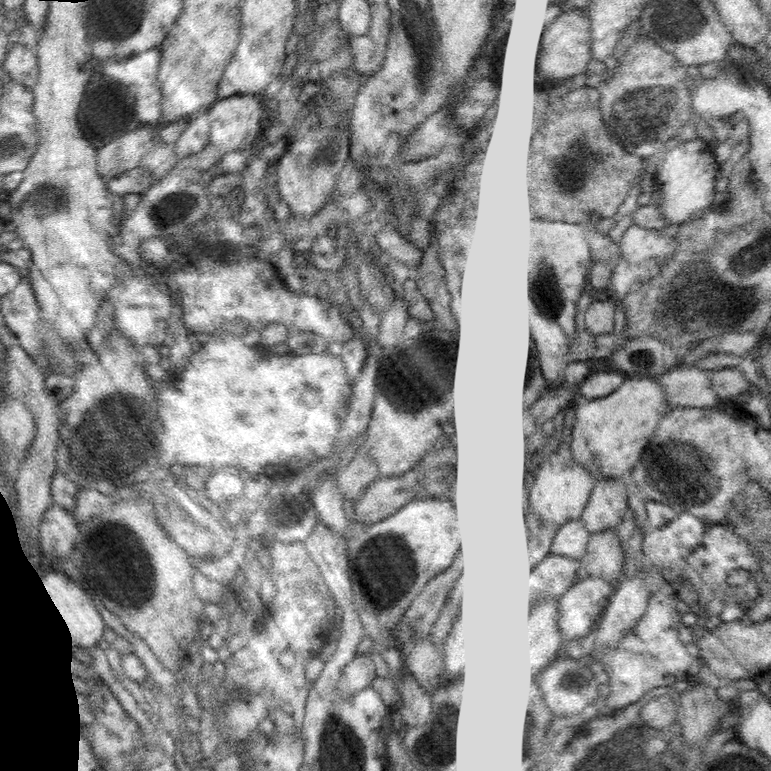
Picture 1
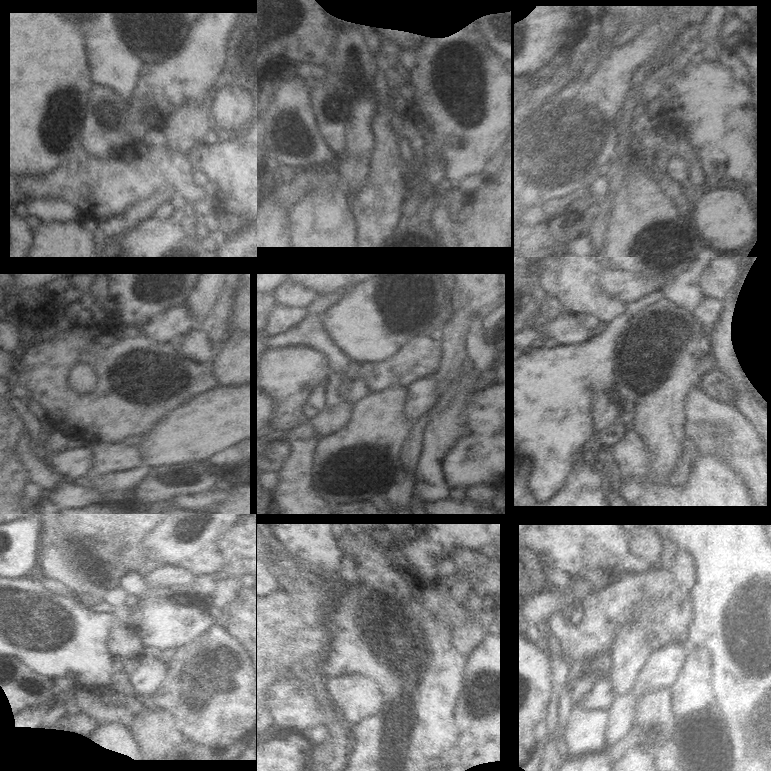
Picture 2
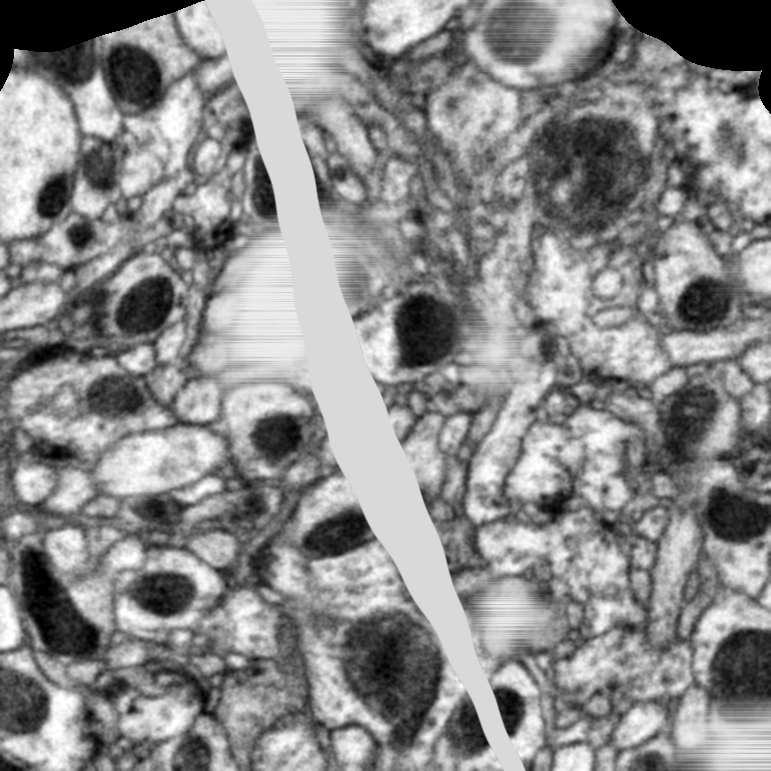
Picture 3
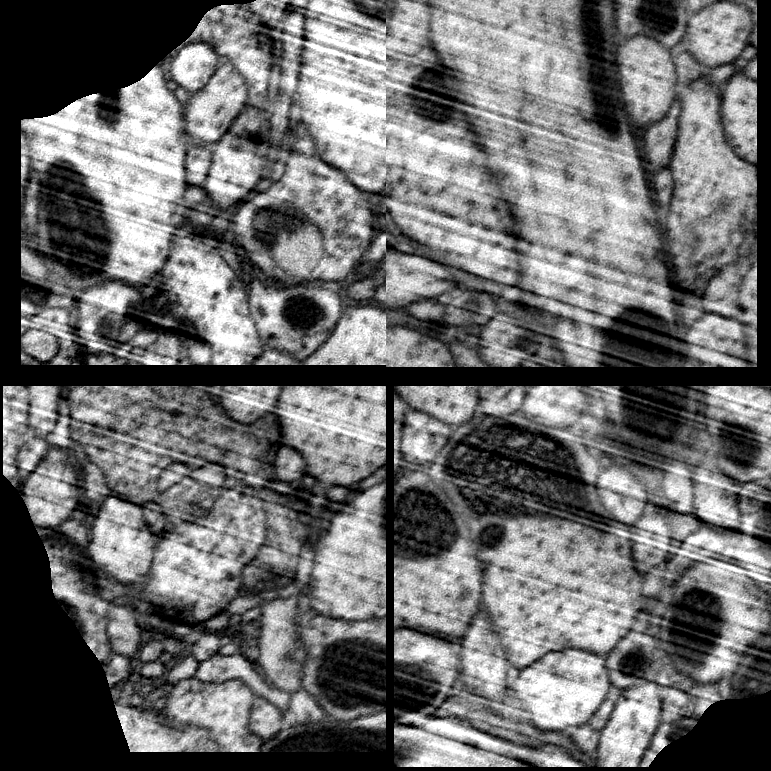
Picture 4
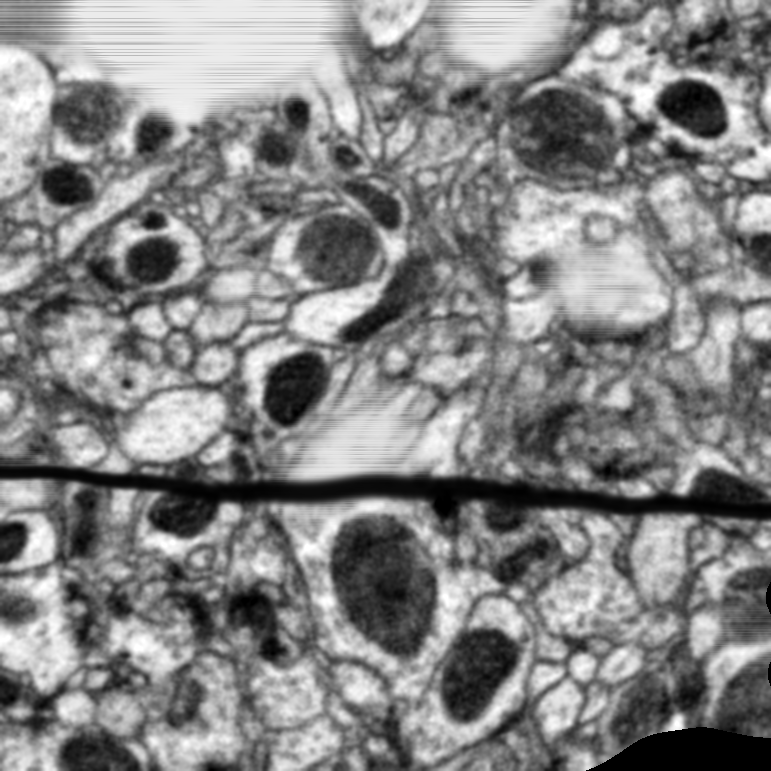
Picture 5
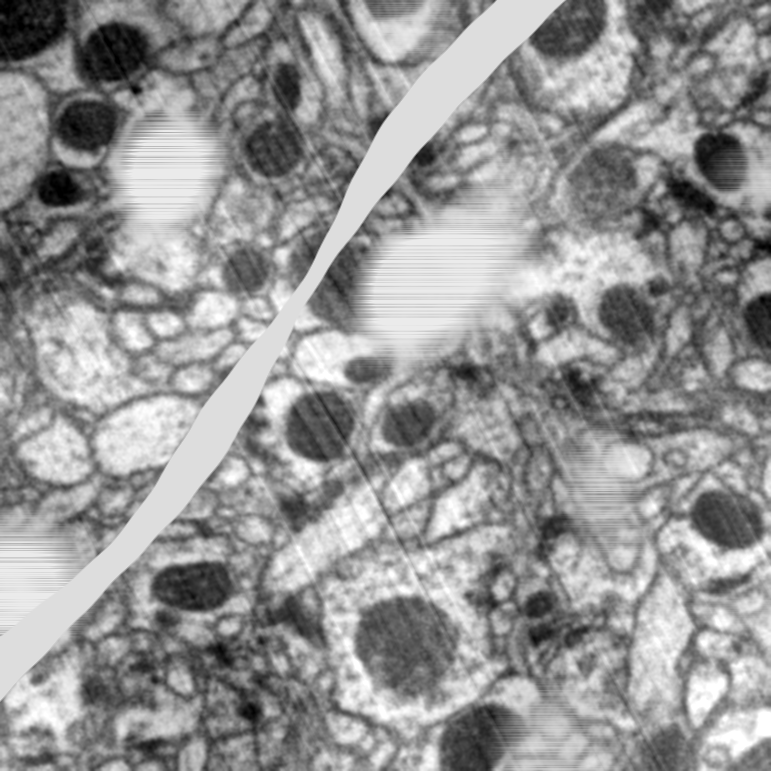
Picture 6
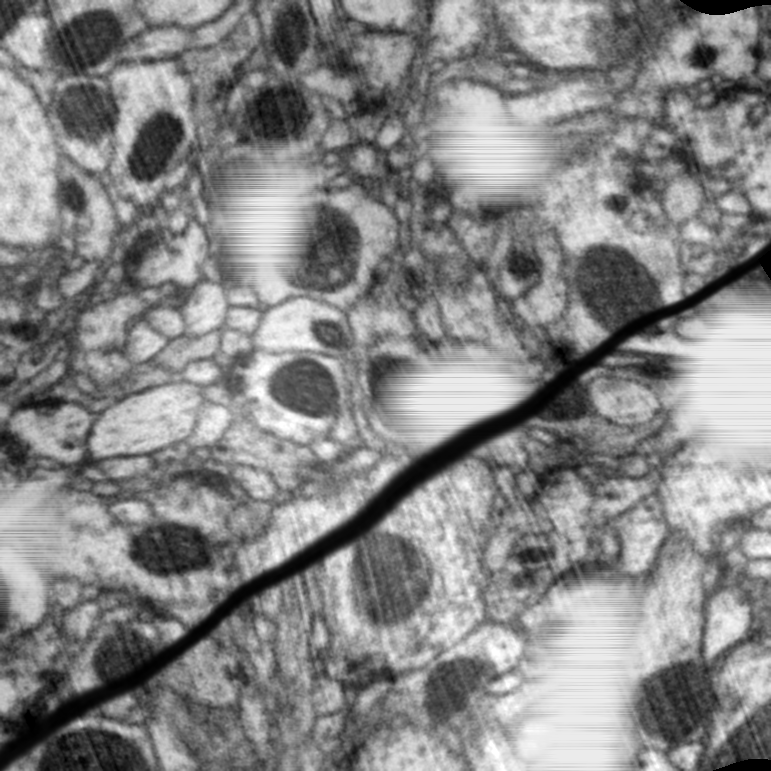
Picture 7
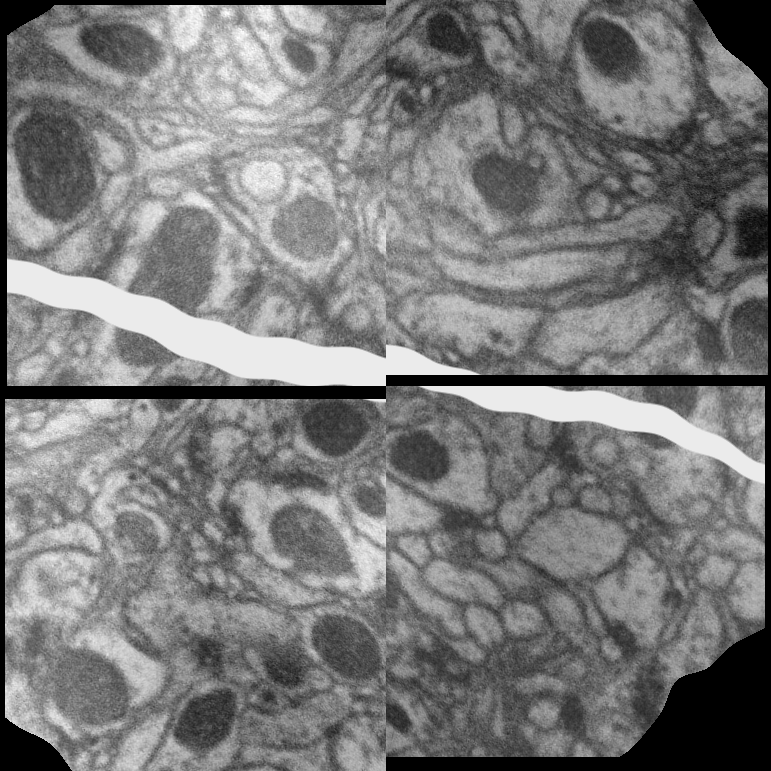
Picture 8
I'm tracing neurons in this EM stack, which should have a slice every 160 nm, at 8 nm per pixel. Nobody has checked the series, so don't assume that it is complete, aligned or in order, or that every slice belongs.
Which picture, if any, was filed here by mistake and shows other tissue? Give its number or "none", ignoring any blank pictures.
4

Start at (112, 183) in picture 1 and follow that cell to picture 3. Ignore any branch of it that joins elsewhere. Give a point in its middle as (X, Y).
(642, 723)

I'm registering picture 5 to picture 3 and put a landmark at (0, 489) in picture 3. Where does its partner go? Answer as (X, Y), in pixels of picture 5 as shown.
(56, 449)

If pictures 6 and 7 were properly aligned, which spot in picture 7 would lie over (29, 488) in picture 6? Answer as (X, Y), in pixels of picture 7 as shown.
(27, 456)

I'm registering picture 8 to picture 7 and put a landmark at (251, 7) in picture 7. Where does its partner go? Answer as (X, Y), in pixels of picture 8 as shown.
(227, 746)

